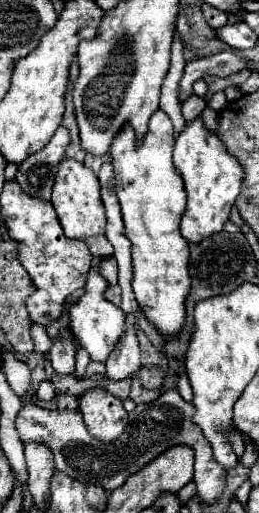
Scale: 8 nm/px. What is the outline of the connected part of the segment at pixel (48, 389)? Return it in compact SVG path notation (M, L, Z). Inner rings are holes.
M42 381L40 387L38 387L38 391L36 391L36 397L38 397L40 401L52 401L52 399L56 397L54 385L52 385L50 381Z

